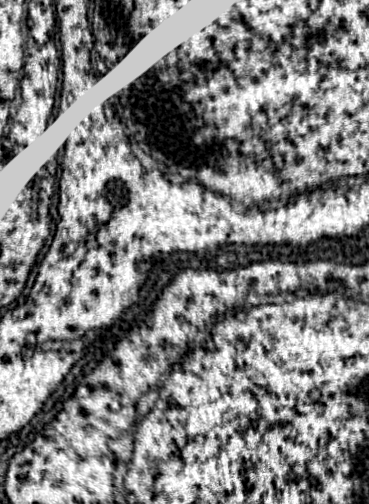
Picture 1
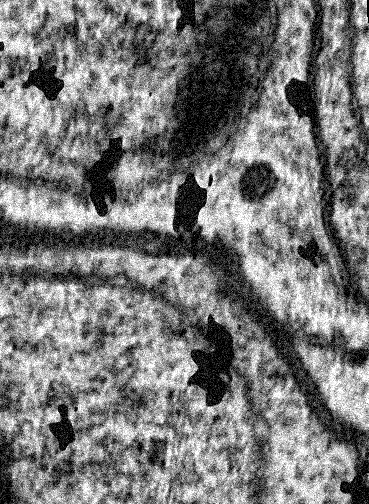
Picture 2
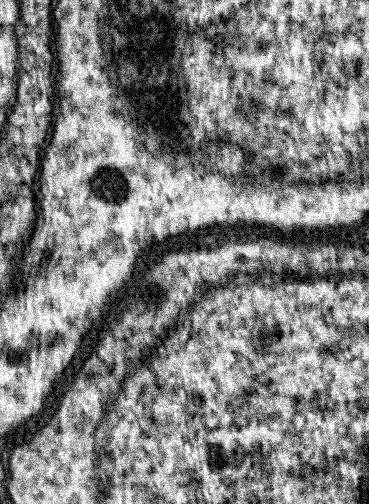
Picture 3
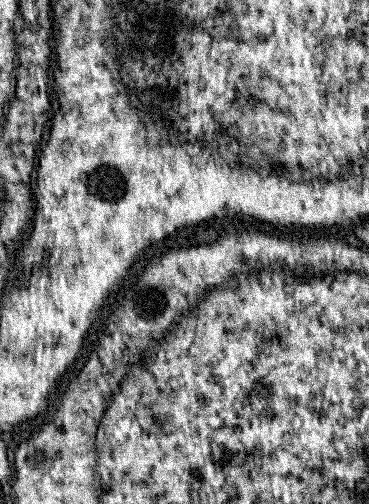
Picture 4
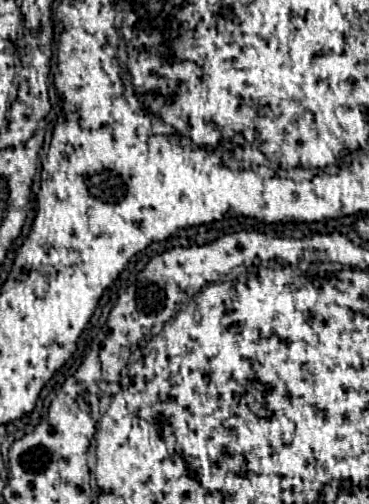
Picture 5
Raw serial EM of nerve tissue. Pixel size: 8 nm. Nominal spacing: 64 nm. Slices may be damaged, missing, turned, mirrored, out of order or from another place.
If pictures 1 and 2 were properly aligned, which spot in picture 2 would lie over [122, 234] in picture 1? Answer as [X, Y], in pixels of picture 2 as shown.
[252, 226]

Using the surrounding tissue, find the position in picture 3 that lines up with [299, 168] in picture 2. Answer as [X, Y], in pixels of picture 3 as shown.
[67, 168]

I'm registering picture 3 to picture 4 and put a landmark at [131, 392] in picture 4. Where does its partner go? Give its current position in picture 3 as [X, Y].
[132, 391]

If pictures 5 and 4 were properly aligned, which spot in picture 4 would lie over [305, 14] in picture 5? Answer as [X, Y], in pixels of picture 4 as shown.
[306, 15]

